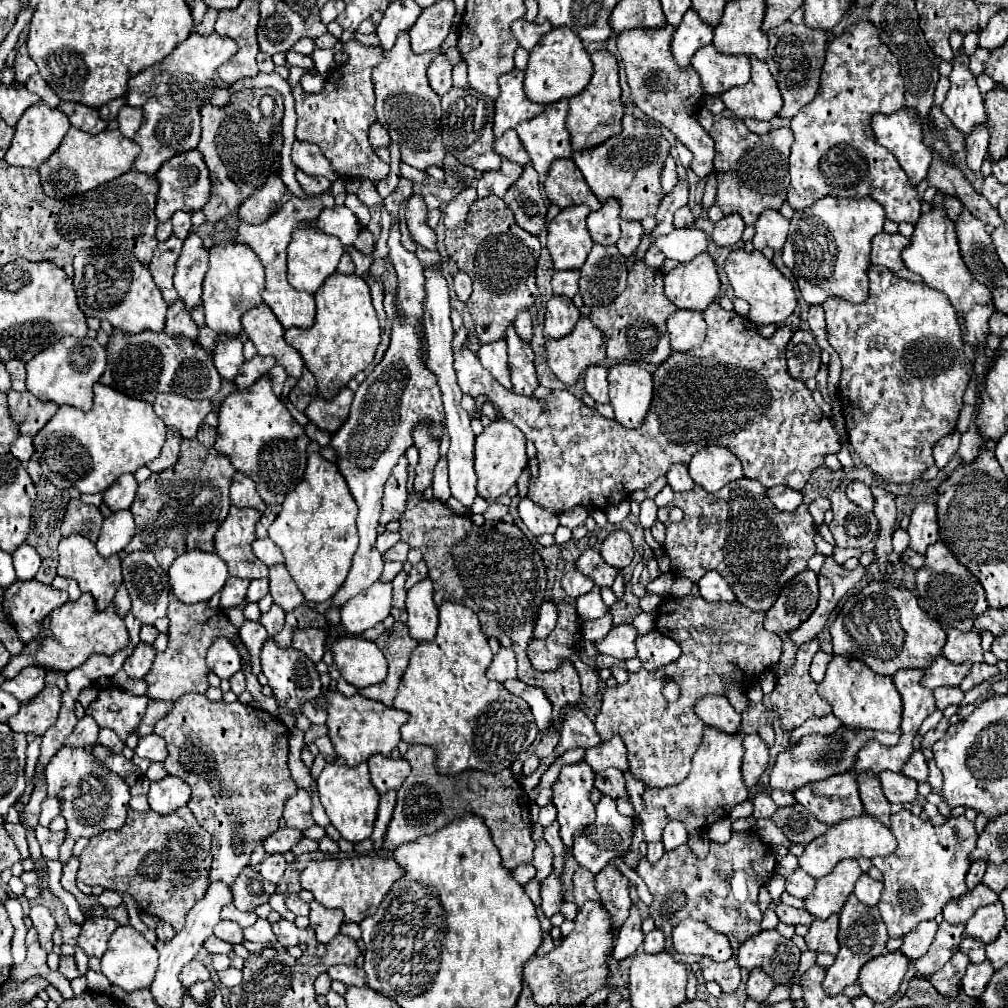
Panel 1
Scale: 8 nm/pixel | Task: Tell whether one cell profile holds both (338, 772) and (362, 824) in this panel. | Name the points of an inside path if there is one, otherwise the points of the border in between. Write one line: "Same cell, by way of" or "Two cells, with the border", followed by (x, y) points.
Same cell, by way of (352, 797)

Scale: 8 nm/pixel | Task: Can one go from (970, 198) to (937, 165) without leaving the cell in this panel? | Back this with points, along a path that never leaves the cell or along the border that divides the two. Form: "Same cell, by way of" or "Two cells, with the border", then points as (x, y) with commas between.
Same cell, by way of (957, 177)

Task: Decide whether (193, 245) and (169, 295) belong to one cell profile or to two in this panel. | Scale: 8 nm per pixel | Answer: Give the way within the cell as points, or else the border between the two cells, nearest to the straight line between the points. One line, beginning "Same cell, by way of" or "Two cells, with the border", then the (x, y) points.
Two cells, with the border (178, 298), (178, 293), (174, 286), (174, 270), (179, 255), (181, 254), (181, 249), (183, 248), (183, 240)

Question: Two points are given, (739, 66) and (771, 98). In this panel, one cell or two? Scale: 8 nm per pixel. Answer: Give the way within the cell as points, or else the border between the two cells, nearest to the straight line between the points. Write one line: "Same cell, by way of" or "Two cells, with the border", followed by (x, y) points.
Two cells, with the border (721, 94), (733, 87), (745, 85), (745, 83), (749, 82), (751, 74), (749, 56)

